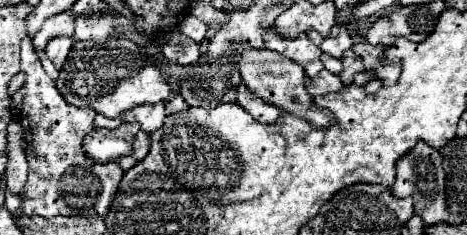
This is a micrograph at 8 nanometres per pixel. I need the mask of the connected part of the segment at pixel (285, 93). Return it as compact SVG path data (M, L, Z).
M244 49L240 55L240 73L242 73L242 81L248 85L248 89L252 93L256 93L260 99L264 99L266 103L272 103L278 109L292 113L296 117L302 117L308 123L312 123L314 127L326 127L326 125L334 123L332 113L326 113L326 109L320 109L312 103L312 97L306 93L306 87L304 87L306 73L292 59L288 59L276 51L270 51L270 49L260 49L260 51Z

